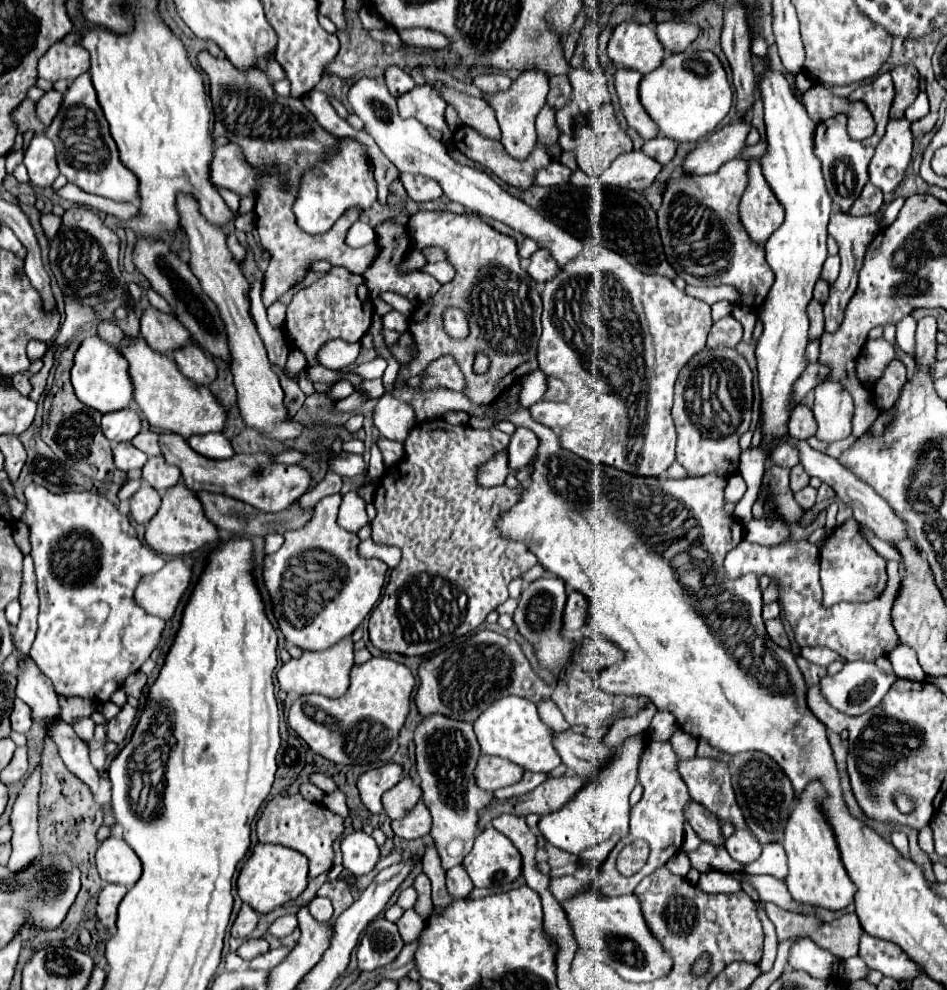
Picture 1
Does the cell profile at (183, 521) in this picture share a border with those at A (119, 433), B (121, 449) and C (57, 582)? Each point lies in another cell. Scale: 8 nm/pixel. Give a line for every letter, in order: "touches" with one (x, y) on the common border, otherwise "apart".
A: apart
B: apart
C: touches (155, 550)

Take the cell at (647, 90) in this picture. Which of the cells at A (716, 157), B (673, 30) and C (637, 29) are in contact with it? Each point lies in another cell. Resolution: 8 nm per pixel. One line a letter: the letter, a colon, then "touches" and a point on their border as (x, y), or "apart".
A: touches (706, 136)
B: touches (678, 52)
C: touches (658, 67)

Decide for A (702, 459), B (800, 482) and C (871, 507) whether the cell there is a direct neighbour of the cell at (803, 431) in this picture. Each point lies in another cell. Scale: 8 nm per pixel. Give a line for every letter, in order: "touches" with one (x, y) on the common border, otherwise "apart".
A: apart
B: apart
C: touches (798, 439)

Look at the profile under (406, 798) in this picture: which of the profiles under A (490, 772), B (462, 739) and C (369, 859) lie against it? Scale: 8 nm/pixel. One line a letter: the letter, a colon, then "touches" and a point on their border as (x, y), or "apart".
A: apart
B: touches (420, 787)
C: apart

